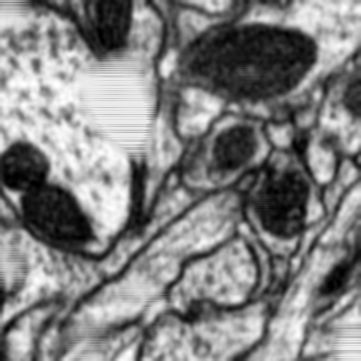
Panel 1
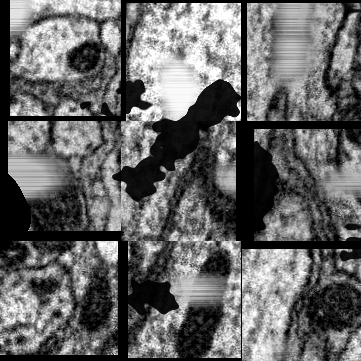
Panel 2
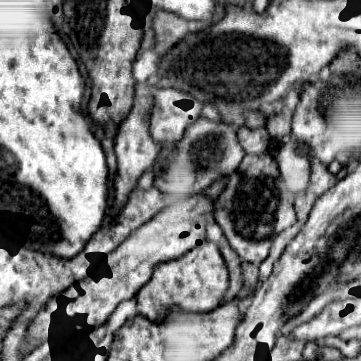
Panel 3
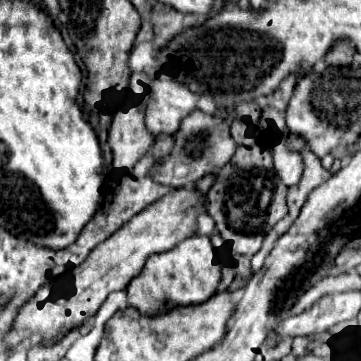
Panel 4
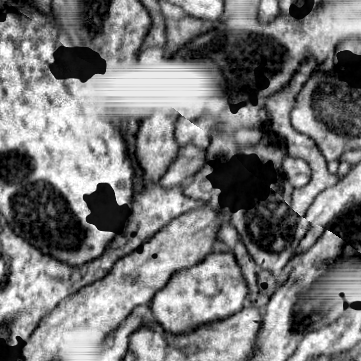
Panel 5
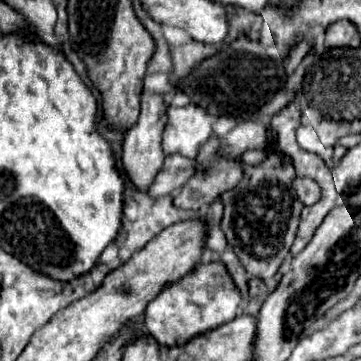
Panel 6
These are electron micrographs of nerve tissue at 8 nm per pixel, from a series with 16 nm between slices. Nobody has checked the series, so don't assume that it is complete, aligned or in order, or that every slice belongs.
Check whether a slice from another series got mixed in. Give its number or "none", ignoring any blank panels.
2

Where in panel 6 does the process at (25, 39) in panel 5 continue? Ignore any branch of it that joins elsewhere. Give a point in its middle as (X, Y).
(50, 189)

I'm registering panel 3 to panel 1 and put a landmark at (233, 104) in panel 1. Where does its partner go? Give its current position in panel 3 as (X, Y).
(207, 109)

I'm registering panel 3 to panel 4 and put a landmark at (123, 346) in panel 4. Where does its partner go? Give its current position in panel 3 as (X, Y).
(133, 355)

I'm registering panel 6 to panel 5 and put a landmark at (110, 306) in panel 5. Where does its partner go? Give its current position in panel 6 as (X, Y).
(102, 319)

